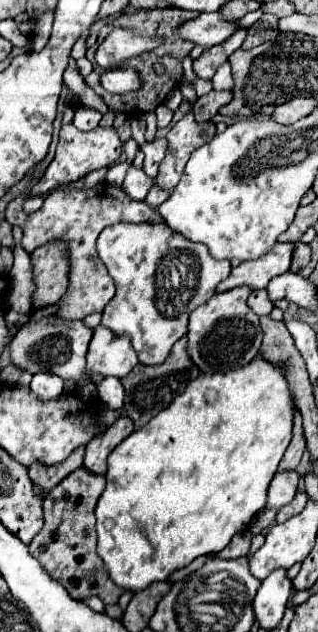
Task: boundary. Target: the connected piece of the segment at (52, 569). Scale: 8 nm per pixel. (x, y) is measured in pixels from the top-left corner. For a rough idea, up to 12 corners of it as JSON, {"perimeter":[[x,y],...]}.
{"perimeter":[[71,472],[43,500],[29,552],[75,600],[117,604],[97,556],[105,476]]}

